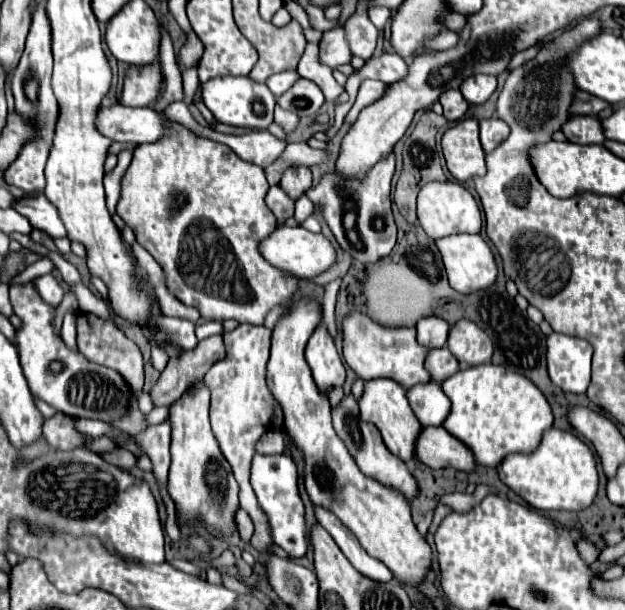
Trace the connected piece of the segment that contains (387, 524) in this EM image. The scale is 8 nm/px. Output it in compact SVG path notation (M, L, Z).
M305 297L305 299L295 301L293 305L289 305L287 313L273 327L271 359L267 365L267 385L283 409L285 431L291 437L291 441L305 455L305 489L307 489L313 505L329 509L345 527L349 527L355 533L355 537L359 539L359 543L363 545L363 549L367 549L367 553L371 557L385 563L391 569L391 573L395 575L395 579L401 581L401 585L411 585L411 587L421 585L427 577L427 571L431 569L431 547L425 541L425 537L417 531L417 527L413 525L409 503L403 501L401 499L403 495L399 495L397 491L381 487L381 483L375 483L373 479L363 477L363 473L359 471L355 461L351 461L347 447L337 437L337 433L331 425L329 399L323 399L323 395L319 395L319 389L315 387L315 381L311 379L311 371L307 367L307 361L303 359L305 345L307 345L311 333L317 329L319 323L321 323L321 305L313 297Z

